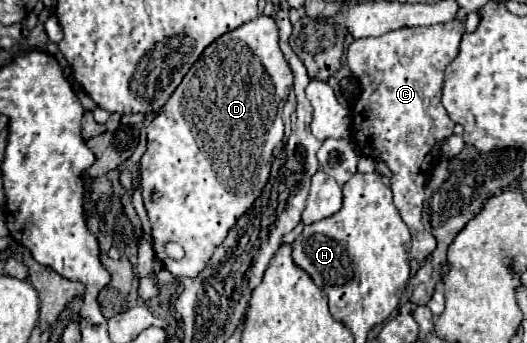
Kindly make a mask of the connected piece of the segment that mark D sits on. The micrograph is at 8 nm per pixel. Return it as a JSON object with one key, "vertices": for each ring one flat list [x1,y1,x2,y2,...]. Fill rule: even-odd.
{"vertices":[[258,16,246,24,242,24,240,28,220,36,218,40,214,40,198,58,198,62,190,68,190,72,184,76,182,84,176,88,176,92,172,94,172,98,168,100,168,104,158,112,158,116,150,122,148,126,148,150,140,160,140,172,142,172,142,196,144,196,144,206,152,224,152,238,154,238,154,250,156,250,156,258,164,264,164,268,168,272,172,272,176,278,184,278,184,276,198,276,202,272,202,268,208,264,212,252,216,246,222,244,222,240,226,238,228,230,236,224,236,220,254,204,254,200,260,196,264,184,268,182,268,174,270,174,270,164,274,160,274,156,282,150,284,146,284,134,286,134,286,114,290,114,294,110,296,104,290,104,292,98,292,72,282,56,282,50,278,48,278,28,274,18,270,16],[166,242,178,242,184,248,184,258,182,260,172,260,164,246]]}

